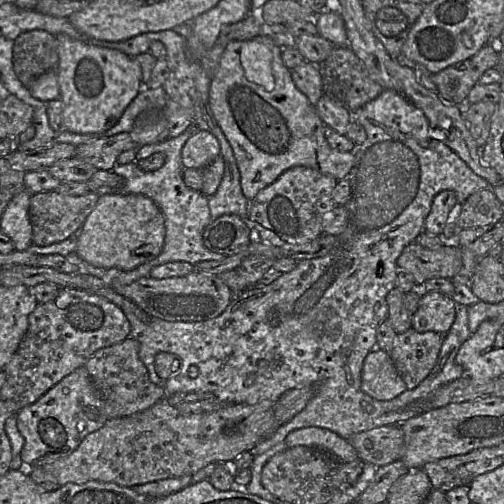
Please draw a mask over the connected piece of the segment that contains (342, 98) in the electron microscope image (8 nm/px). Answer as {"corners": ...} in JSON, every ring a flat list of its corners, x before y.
{"corners":[[335,46,319,65,319,71,324,94,345,105,351,113,359,112,365,104,377,98,384,90,370,77,363,62,348,46]]}

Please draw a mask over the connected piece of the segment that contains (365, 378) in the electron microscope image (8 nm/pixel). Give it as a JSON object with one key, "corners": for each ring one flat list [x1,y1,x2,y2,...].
{"corners":[[375,348,364,360,361,390,374,399,391,400,408,388,398,373,390,354]]}

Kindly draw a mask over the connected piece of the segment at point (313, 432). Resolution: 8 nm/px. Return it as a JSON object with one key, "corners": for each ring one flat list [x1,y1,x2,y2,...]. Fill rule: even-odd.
{"corners":[[310,427,293,431,285,439,285,443,289,448,304,446,318,449,343,462,360,460,347,439,325,428]]}

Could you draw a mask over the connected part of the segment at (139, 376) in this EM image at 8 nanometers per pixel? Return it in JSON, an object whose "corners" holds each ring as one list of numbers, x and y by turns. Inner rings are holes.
{"corners":[[128,337,120,343,95,352,84,364,91,381,105,404,109,419,127,417,142,412,165,399,164,386,155,385,148,370,139,358,139,343]]}

